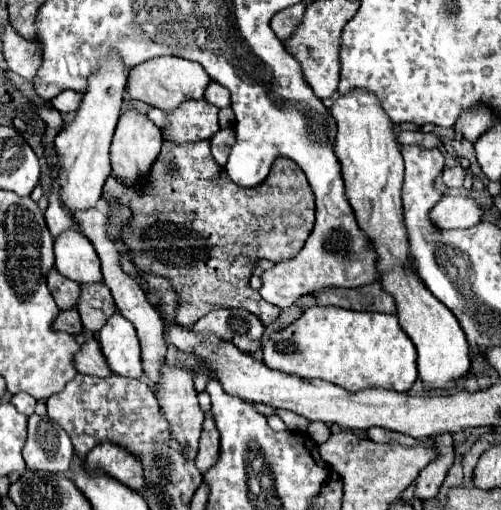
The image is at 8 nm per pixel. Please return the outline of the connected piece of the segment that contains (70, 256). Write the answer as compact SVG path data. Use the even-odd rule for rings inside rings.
M75 229L55 237L55 269L77 283L101 281L99 257L89 239Z

